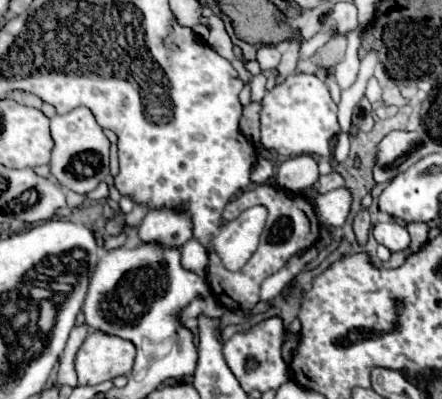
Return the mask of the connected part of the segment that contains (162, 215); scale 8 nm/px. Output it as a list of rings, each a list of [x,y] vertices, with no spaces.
[[[153,209],[139,225],[141,243],[159,243],[163,247],[183,247],[191,239],[191,225],[185,211]]]

